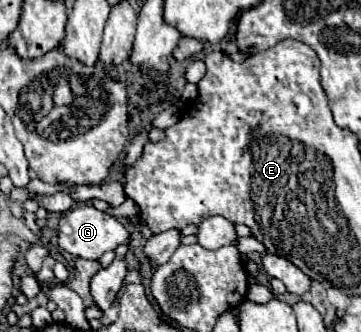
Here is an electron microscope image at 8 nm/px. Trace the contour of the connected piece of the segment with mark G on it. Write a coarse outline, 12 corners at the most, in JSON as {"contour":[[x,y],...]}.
{"contour":[[89,203],[59,219],[59,249],[97,261],[131,243],[113,215]]}

